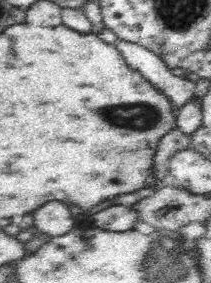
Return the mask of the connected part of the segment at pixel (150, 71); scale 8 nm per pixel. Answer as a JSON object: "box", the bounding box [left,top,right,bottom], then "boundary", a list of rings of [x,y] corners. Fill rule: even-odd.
{"box":[115,40,195,119],"boundary":[[[120,40],[115,44],[124,51],[128,63],[141,73],[160,95],[167,98],[171,114],[177,119],[182,107],[194,97],[195,83],[172,73],[172,67],[148,48]]]}

